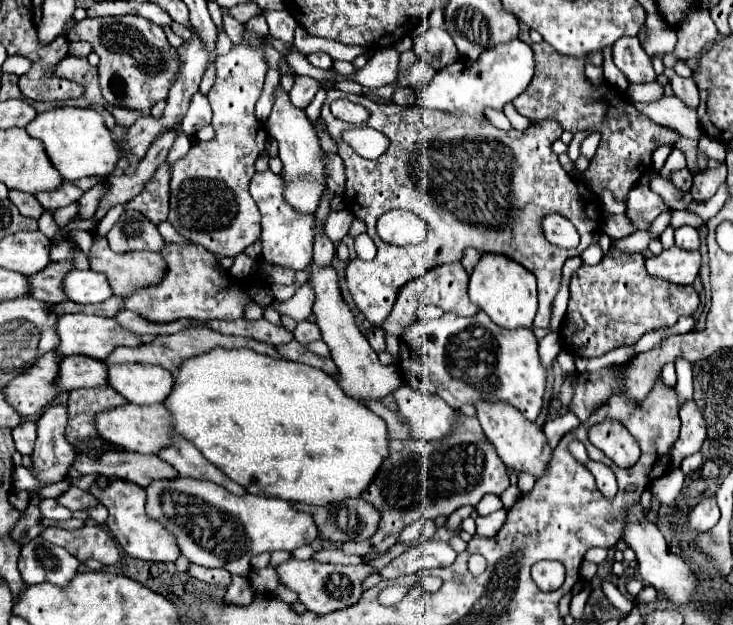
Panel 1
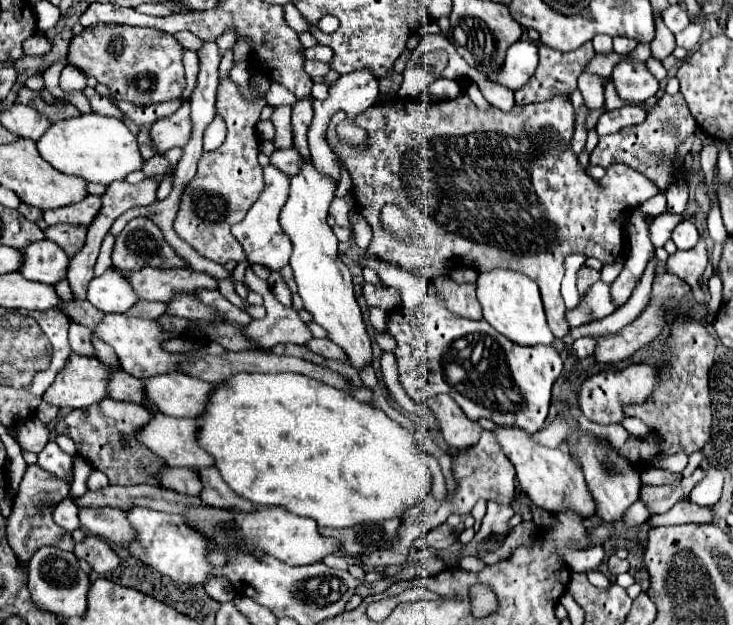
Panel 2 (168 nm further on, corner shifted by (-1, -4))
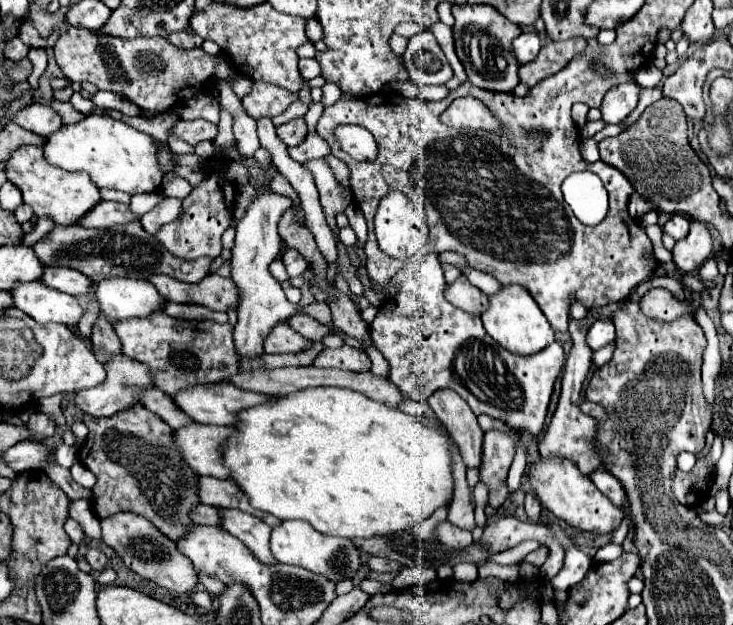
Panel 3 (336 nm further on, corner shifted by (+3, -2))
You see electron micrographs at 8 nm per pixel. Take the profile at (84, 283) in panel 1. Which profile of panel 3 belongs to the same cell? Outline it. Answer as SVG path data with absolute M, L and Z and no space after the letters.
M105 279L97 285L97 301L101 311L113 319L143 319L163 311L167 299L145 279Z

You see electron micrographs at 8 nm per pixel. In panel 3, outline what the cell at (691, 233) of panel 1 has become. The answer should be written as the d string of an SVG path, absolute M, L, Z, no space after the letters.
M675 213L675 215L671 215L671 219L665 223L663 231L669 233L671 237L675 237L675 239L683 239L683 237L689 233L689 219L687 219L685 215L681 215L681 213Z

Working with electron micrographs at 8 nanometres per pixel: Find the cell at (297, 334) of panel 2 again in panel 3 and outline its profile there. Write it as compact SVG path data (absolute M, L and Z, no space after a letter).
M297 313L287 321L299 335L303 335L309 341L321 341L323 337L327 337L331 331L329 327L325 327L323 323L319 323L317 319L313 319L311 315L305 313Z

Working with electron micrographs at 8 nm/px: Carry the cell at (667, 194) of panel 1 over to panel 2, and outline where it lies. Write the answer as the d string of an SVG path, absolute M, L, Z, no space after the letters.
M659 193L654 197L651 197L649 201L645 201L645 203L641 205L641 211L645 211L645 213L647 213L647 215L651 215L651 217L657 217L657 215L665 213L666 210L667 202L663 193Z

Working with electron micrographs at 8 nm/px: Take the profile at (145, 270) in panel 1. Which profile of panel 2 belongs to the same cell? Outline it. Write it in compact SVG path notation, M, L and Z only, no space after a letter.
M145 267L133 273L127 273L127 279L137 293L137 299L143 301L171 301L175 291L195 293L201 287L217 289L217 281L205 273L193 269L157 269Z

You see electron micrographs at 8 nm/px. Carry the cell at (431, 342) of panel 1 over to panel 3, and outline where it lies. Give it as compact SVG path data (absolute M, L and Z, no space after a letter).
M427 253L423 257L423 263L417 267L417 271L419 271L417 281L403 283L401 291L395 297L379 305L379 313L369 327L373 345L383 353L383 357L389 363L389 379L403 391L403 395L415 401L425 401L437 389L449 387L469 403L475 415L487 413L493 419L517 427L519 431L531 431L533 435L537 435L545 425L551 393L565 365L563 347L555 341L549 347L545 347L541 353L531 357L511 355L487 335L479 315L465 313L447 303L447 299L443 297L445 277L437 253Z

